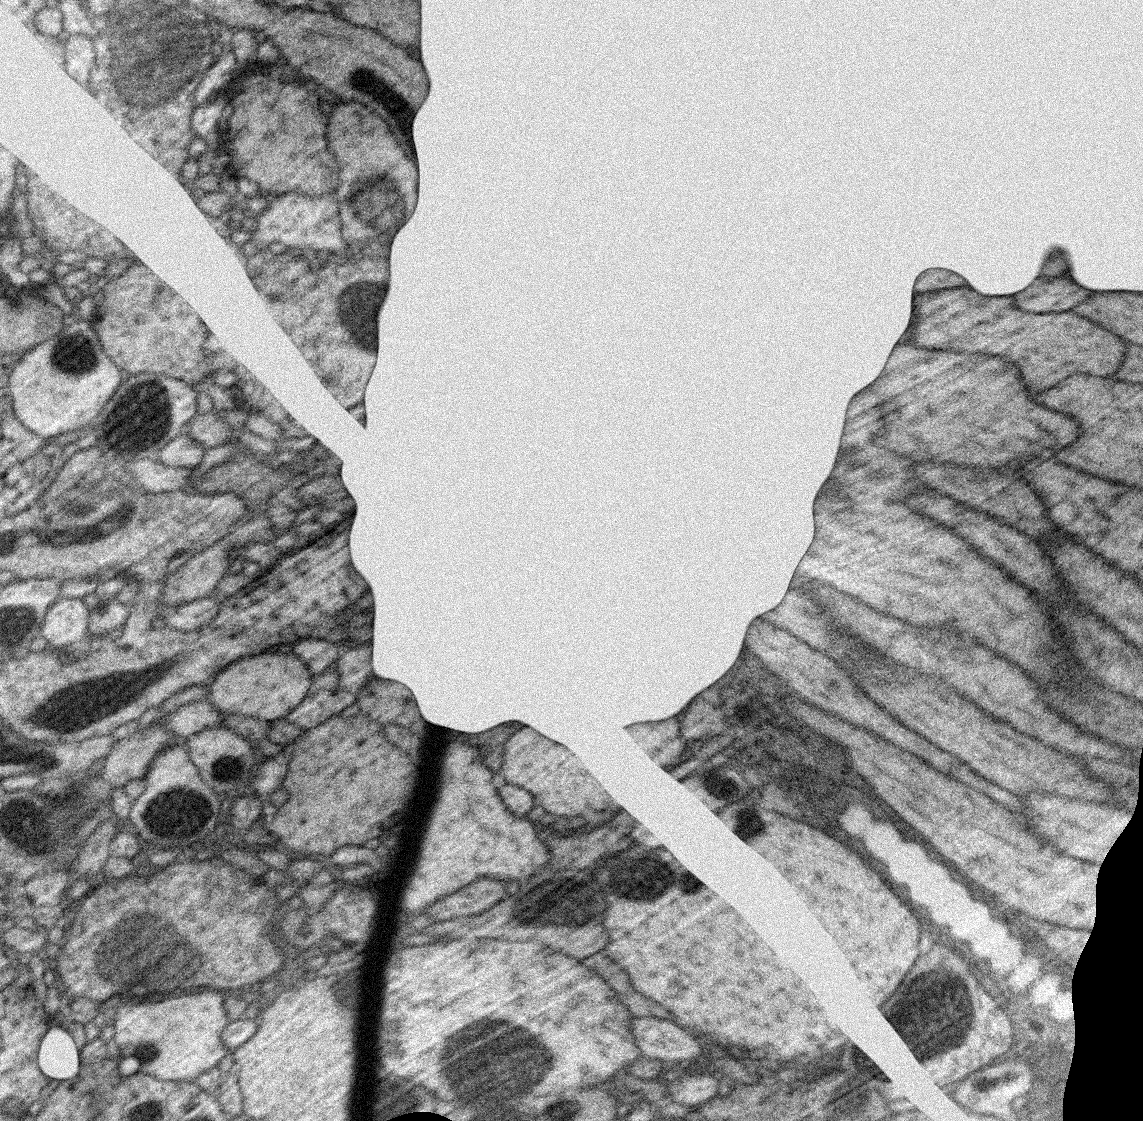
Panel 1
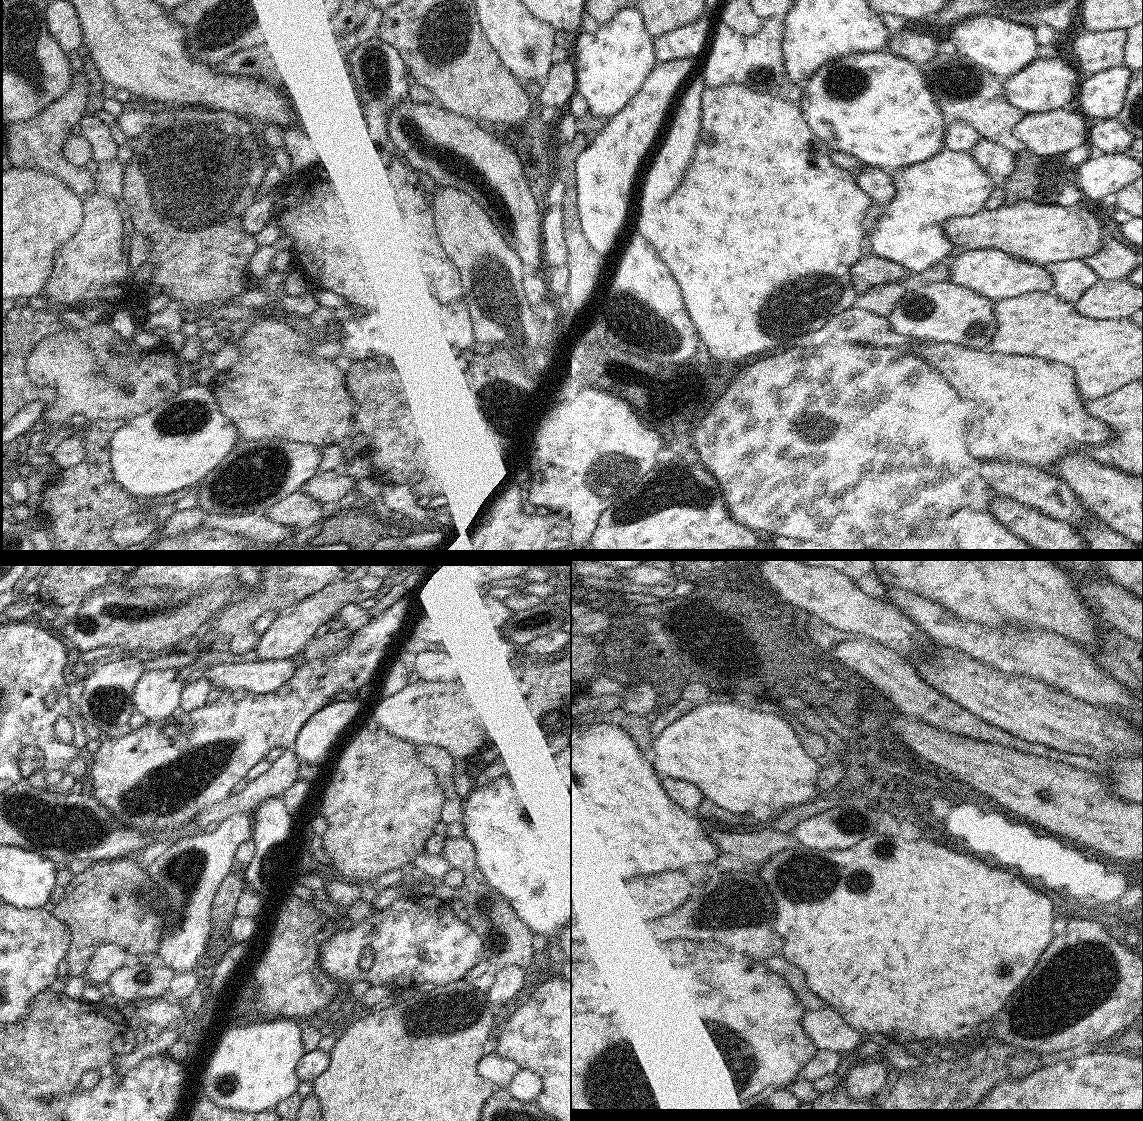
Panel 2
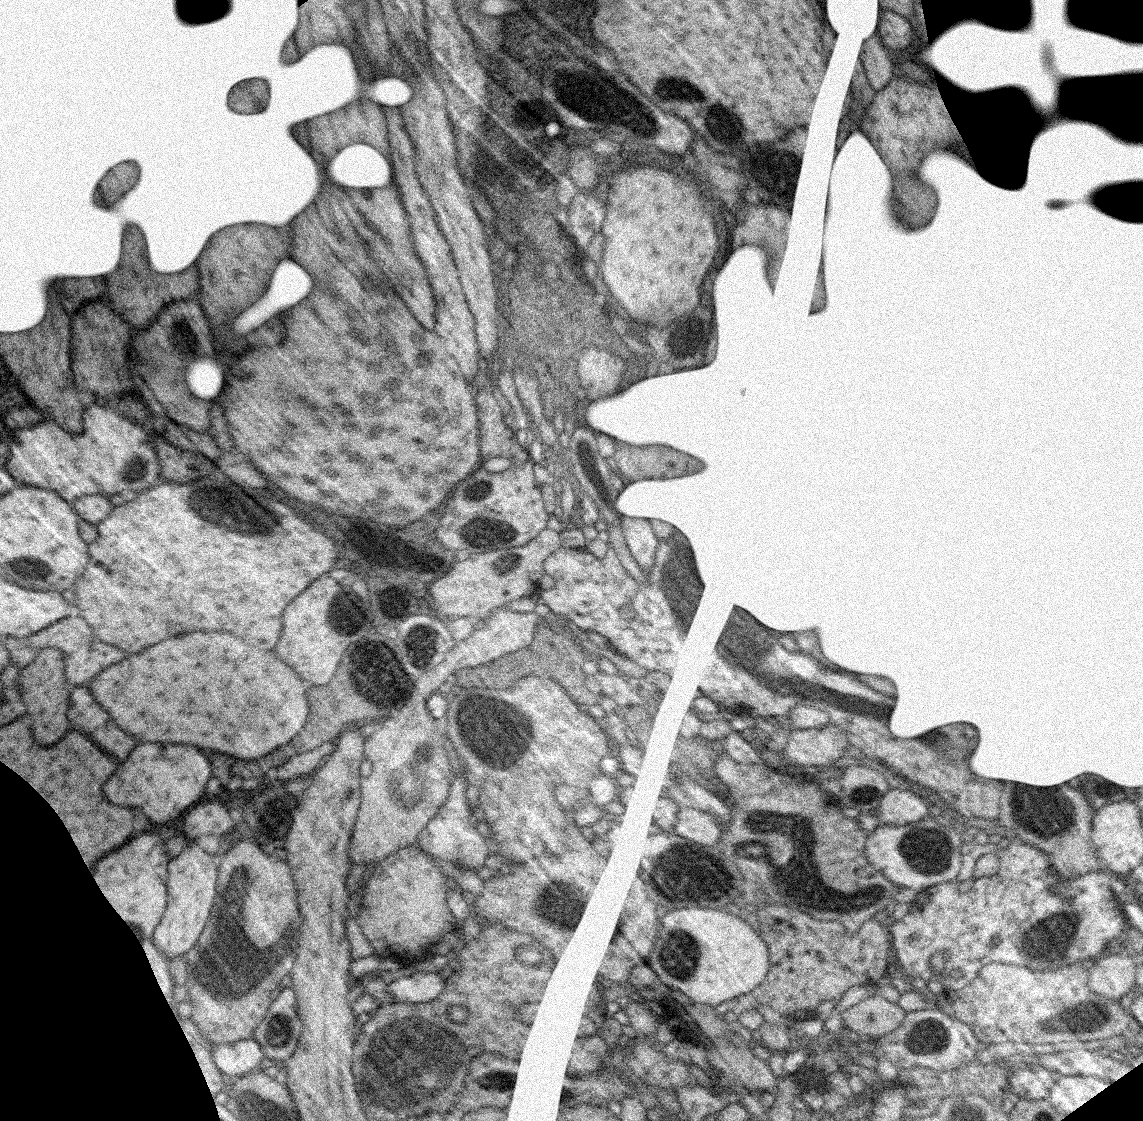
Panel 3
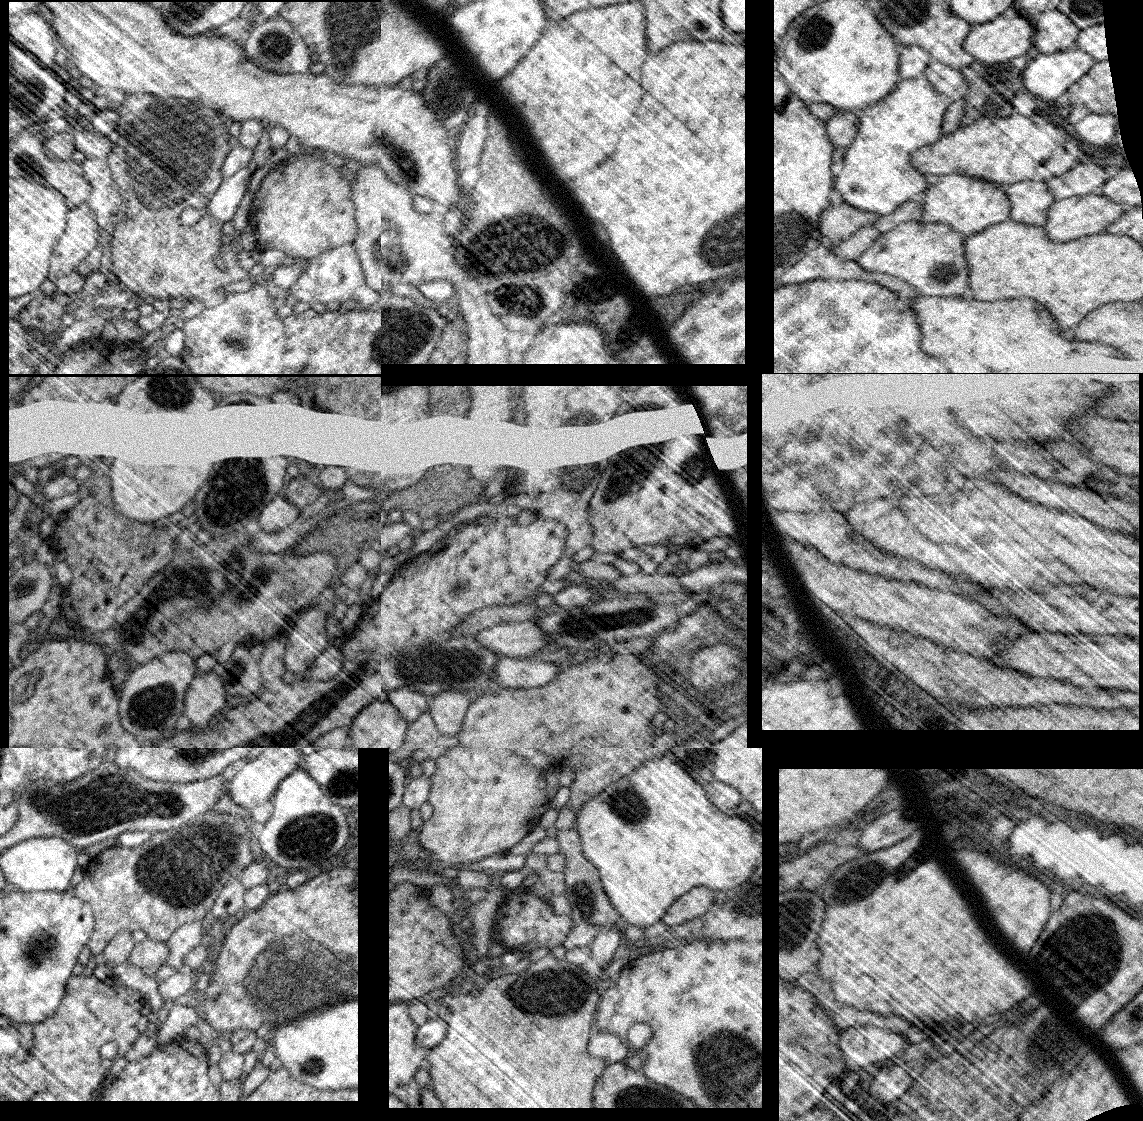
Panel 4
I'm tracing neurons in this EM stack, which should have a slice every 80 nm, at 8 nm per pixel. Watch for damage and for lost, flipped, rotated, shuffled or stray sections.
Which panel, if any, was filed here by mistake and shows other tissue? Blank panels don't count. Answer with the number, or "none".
none

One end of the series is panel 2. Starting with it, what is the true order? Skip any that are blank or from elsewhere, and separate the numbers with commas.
2, 1, 4, 3

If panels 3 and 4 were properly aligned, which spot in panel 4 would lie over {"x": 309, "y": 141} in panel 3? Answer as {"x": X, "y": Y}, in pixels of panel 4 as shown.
{"x": 1031, "y": 497}

